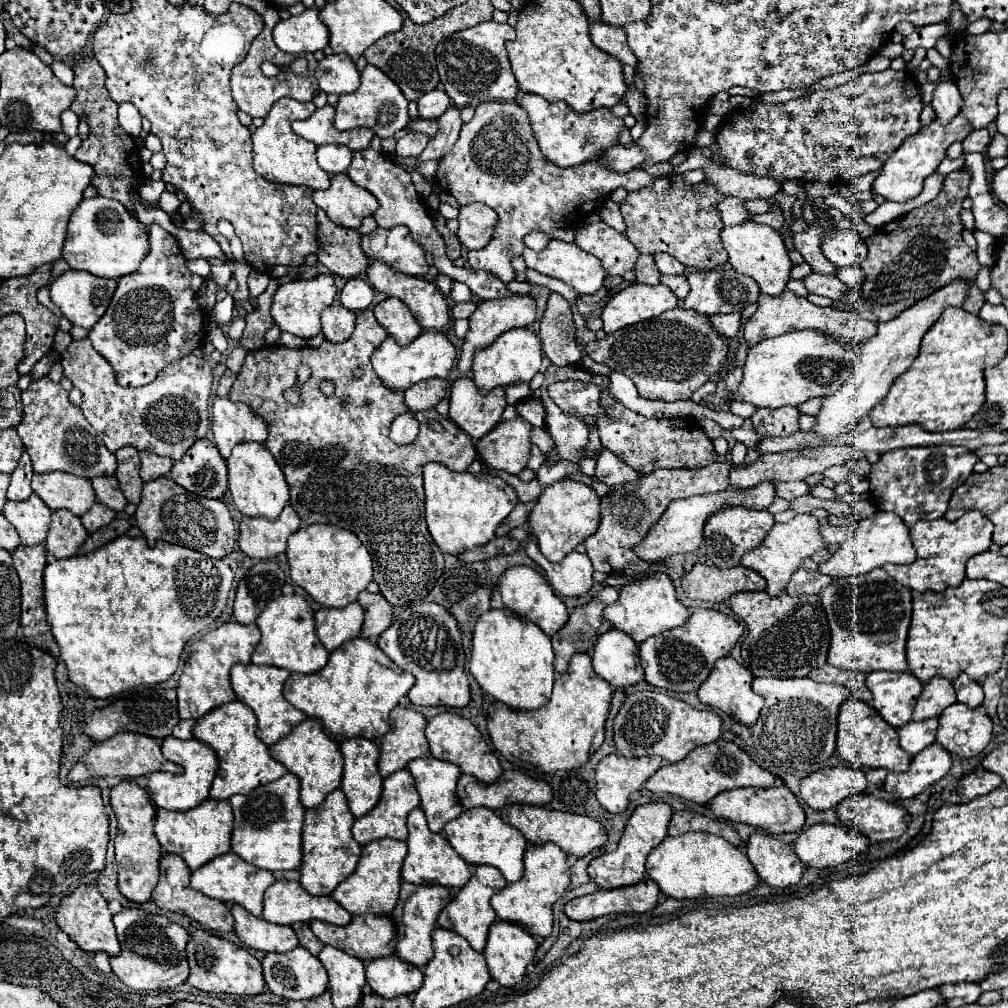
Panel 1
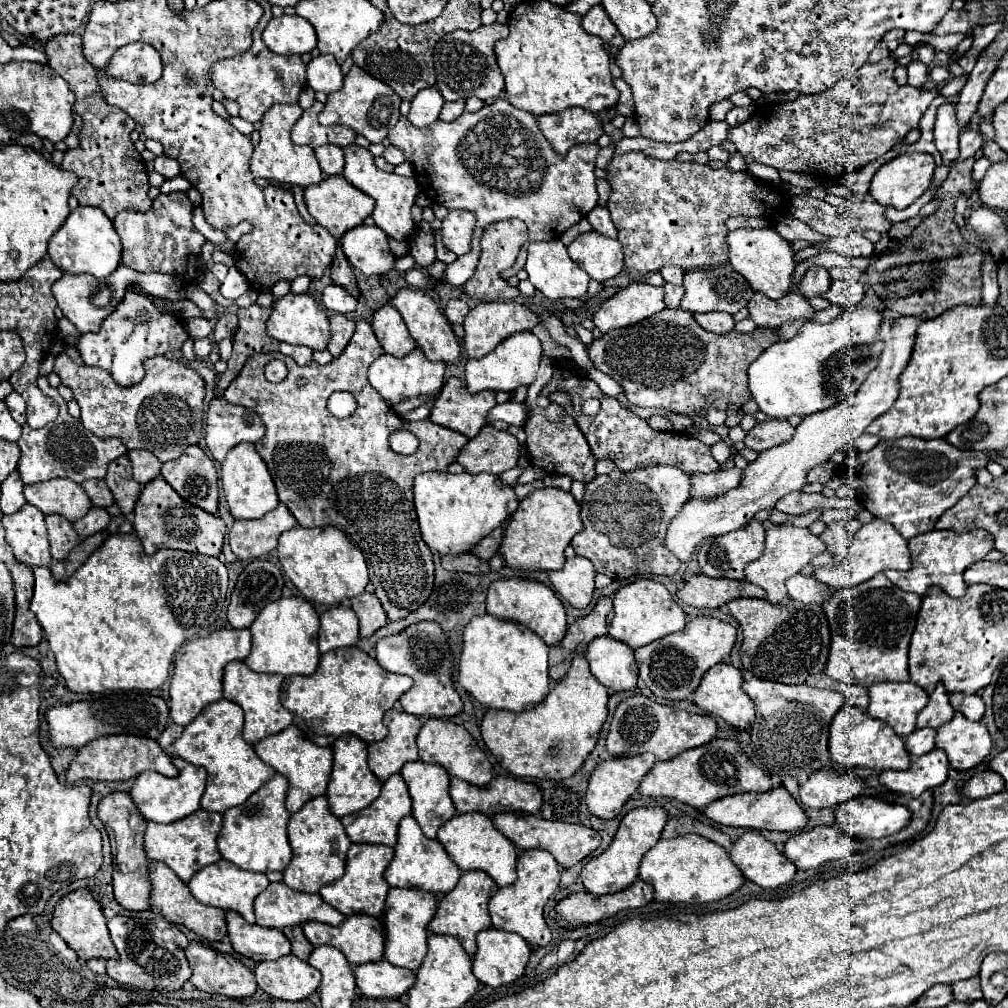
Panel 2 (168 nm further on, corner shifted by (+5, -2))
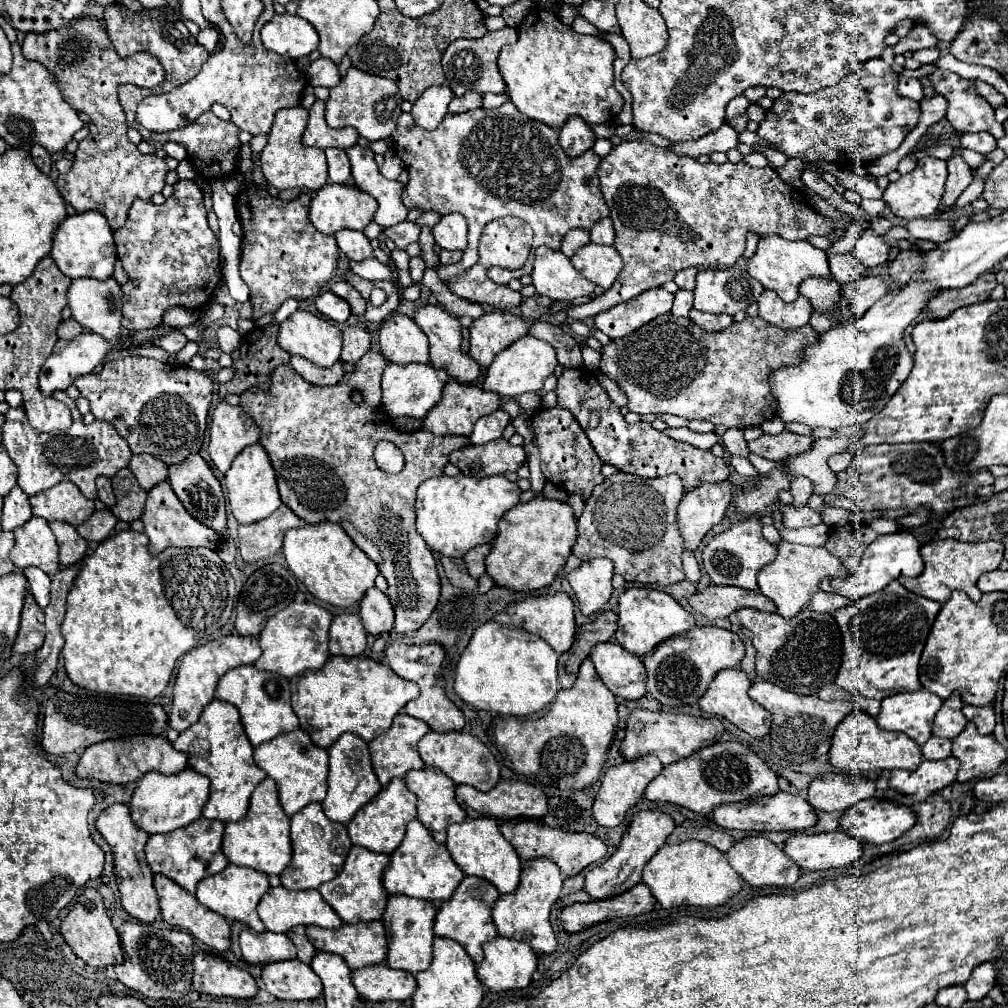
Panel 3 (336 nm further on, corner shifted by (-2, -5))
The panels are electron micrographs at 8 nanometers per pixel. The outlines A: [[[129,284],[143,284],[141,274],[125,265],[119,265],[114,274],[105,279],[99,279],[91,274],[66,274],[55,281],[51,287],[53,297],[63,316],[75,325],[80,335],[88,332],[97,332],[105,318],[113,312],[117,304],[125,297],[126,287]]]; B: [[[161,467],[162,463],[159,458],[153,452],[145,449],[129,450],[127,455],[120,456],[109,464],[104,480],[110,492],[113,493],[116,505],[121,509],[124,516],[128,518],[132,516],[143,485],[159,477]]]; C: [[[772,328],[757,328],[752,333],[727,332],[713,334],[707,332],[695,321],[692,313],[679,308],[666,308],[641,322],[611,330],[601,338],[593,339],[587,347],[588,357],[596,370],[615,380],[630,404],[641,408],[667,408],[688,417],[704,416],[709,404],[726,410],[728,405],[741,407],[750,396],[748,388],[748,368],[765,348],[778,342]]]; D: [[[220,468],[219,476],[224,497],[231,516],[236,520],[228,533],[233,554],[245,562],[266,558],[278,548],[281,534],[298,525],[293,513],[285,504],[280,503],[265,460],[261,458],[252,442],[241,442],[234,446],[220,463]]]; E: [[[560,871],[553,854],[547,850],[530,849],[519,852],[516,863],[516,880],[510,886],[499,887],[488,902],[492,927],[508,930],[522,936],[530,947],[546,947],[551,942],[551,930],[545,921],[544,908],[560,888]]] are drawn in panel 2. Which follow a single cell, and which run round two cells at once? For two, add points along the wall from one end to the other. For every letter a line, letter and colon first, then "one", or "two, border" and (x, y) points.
A: one
B: two, border (128, 455), (132, 477), (142, 486)
C: one
D: two, border (280, 503), (261, 517), (236, 520)
E: one

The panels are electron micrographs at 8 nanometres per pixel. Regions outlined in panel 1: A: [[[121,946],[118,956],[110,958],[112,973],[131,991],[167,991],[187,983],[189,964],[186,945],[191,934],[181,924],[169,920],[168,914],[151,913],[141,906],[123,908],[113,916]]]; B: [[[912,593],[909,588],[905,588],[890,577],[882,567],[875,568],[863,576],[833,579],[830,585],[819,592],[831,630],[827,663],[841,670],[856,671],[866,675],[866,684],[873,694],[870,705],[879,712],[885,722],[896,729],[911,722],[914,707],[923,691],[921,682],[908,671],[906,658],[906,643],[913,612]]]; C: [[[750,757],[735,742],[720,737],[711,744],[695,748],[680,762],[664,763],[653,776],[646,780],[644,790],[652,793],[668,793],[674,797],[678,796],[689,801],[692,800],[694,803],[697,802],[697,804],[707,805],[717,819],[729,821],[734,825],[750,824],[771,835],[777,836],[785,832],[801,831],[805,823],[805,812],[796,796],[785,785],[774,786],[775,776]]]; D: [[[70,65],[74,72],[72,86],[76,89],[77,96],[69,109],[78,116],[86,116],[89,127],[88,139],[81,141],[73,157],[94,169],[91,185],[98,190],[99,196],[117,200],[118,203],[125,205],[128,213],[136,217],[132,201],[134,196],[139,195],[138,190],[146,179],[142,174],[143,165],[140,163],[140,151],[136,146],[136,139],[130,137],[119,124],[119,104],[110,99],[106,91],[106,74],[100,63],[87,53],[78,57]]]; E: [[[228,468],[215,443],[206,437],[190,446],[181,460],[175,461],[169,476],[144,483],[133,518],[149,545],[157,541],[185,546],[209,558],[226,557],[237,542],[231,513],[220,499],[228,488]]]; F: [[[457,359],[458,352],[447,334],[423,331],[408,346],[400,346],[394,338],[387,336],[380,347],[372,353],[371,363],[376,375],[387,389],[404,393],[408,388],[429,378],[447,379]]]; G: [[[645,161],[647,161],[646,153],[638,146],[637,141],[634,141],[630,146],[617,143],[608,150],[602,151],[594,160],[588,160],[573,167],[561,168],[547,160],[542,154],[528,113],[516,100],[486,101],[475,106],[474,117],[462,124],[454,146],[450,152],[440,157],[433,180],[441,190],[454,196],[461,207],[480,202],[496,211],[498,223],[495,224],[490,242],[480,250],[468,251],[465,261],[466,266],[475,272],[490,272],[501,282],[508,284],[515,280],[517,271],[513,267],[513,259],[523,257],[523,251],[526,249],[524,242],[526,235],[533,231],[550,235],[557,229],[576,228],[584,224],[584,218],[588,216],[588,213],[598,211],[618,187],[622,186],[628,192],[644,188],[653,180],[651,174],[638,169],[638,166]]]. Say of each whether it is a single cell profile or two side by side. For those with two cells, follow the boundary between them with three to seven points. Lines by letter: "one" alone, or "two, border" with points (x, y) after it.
A: one
B: two, border (907, 671), (876, 670), (866, 675)
C: two, border (774, 786), (746, 786), (725, 789), (718, 793), (708, 805)
D: one
E: two, border (168, 476), (191, 493), (219, 499)
F: one
G: two, border (605, 151), (602, 156), (604, 162), (617, 171), (625, 172), (632, 168), (637, 168)

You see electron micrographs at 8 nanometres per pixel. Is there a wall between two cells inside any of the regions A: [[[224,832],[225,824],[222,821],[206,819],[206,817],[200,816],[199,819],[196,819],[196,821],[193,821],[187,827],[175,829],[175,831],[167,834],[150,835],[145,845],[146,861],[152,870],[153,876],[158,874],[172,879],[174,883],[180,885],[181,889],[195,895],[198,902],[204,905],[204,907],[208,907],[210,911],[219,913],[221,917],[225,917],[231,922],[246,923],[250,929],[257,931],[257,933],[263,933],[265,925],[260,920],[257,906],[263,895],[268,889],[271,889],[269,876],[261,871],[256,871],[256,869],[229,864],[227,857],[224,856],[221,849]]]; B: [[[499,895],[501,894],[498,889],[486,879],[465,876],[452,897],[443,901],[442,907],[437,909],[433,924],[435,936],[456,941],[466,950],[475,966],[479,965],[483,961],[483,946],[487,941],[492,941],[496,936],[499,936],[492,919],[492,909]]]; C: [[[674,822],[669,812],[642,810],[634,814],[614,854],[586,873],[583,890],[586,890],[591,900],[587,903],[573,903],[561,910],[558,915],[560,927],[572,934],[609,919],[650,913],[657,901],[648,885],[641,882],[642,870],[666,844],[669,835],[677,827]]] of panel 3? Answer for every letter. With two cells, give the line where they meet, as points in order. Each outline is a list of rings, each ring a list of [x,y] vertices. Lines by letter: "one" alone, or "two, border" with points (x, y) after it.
A: two, border (229, 864), (219, 872), (203, 878), (196, 885), (195, 894)
B: one
C: two, border (640, 882), (638, 881), (626, 890), (607, 898), (591, 900)

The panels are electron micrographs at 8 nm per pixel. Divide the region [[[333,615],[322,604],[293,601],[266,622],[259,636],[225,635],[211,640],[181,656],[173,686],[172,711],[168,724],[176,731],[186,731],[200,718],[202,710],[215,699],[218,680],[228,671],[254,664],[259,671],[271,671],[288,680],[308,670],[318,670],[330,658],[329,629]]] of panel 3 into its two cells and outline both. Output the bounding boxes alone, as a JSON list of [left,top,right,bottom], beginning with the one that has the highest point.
[[254,601,333,680],[168,635,262,731]]

